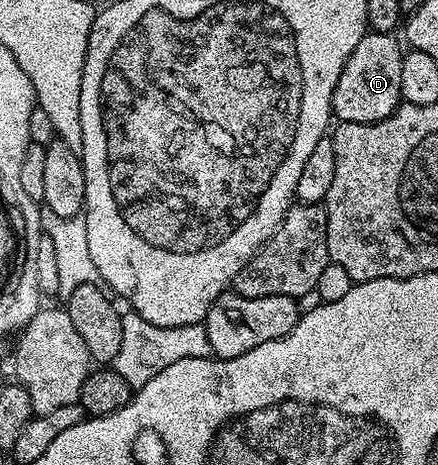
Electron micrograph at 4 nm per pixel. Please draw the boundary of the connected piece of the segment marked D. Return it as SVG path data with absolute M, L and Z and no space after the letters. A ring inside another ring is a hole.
M368 32L364 34L363 39L361 40L361 44L357 44L357 48L353 48L353 52L349 56L349 60L345 60L345 68L341 68L341 76L337 76L337 88L333 88L333 100L331 101L331 113L332 115L334 115L336 119L338 119L339 122L352 122L353 124L373 124L377 120L385 120L386 118L388 118L388 116L390 116L391 113L393 113L395 109L398 108L399 103L404 101L402 96L402 90L401 90L401 68L402 68L402 60L404 57L405 50L404 47L401 45L401 42L400 42L401 47L399 47L399 42L397 39L398 37L396 37L395 34L377 34L374 32Z

